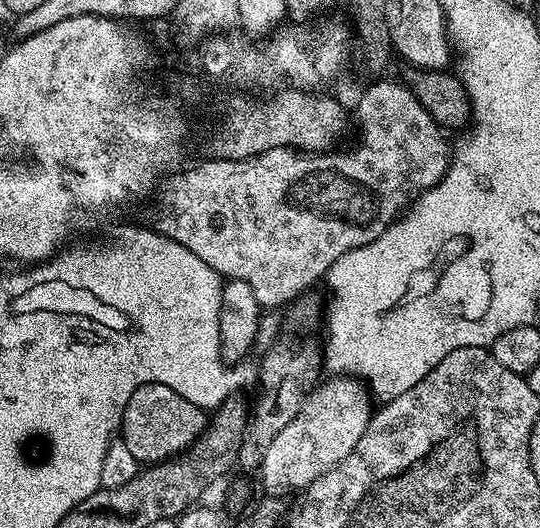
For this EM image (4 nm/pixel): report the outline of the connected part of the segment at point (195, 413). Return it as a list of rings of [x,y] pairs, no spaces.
[[[149,382],[132,392],[132,400],[128,400],[124,408],[120,441],[128,444],[128,452],[132,452],[139,464],[162,463],[181,455],[191,443],[202,437],[207,425],[207,411],[184,400],[184,396],[168,388],[168,384]]]

